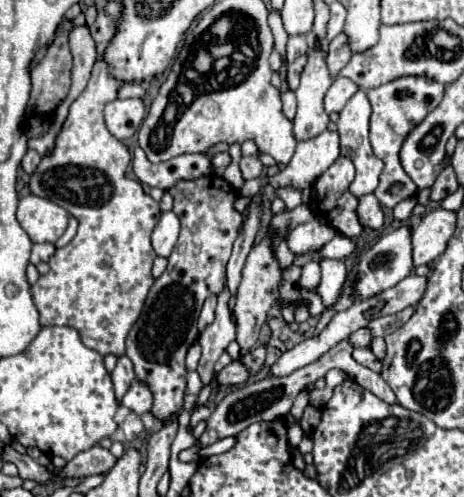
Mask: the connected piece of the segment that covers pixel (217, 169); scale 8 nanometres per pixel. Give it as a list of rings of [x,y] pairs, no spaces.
[[[216,153],[214,157],[212,157],[212,167],[214,167],[214,173],[216,175],[224,175],[224,171],[226,171],[226,167],[232,163],[232,157],[230,157],[230,153]]]

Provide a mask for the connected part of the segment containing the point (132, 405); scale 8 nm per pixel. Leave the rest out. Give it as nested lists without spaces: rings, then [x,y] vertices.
[[[136,379],[132,383],[132,387],[128,389],[128,393],[122,397],[122,405],[126,405],[128,409],[132,409],[138,415],[150,411],[150,407],[152,407],[152,391],[150,391],[150,387]]]

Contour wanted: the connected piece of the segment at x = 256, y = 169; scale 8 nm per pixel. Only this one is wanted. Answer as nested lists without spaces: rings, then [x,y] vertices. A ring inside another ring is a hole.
[[[252,155],[252,157],[242,157],[240,159],[240,171],[242,171],[242,177],[248,181],[248,179],[256,179],[262,175],[262,163],[258,159],[258,155]]]

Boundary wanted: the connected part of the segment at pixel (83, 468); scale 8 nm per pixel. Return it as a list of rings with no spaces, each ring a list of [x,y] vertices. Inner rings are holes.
[[[96,445],[88,451],[78,453],[72,461],[68,461],[62,475],[66,475],[66,477],[88,477],[94,473],[108,473],[114,463],[116,463],[116,457],[108,449]]]

